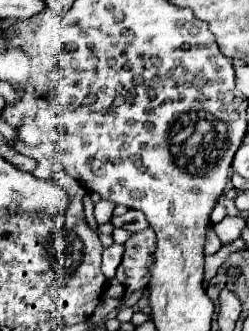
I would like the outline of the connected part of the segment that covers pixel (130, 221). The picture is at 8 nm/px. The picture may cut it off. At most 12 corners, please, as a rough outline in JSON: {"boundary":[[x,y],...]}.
{"boundary":[[128,209],[122,217],[112,217],[114,227],[132,233],[150,227],[142,211]]}

